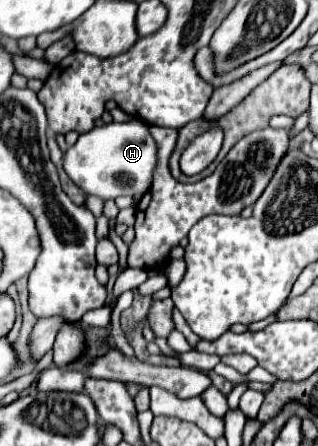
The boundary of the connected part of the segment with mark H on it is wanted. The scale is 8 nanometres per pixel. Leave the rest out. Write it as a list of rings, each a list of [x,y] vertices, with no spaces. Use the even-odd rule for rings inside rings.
[[[139,118],[127,122],[107,122],[79,136],[63,156],[63,170],[85,192],[103,200],[117,196],[143,196],[155,176],[157,142],[149,132],[149,124]]]

